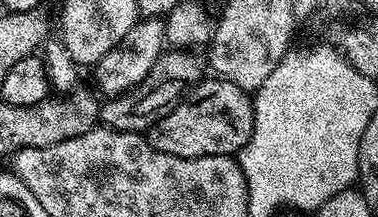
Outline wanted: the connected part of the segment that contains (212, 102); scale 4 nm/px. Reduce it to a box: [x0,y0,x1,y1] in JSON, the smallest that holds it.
[147,78,253,158]

